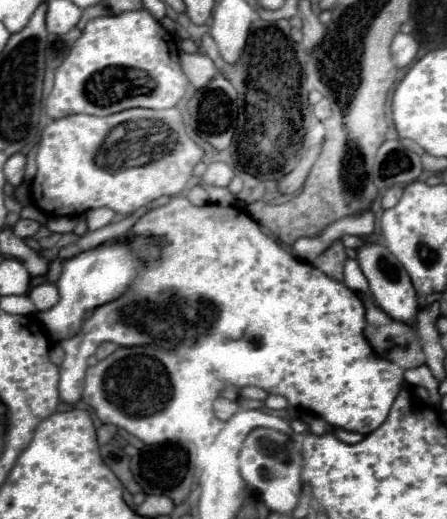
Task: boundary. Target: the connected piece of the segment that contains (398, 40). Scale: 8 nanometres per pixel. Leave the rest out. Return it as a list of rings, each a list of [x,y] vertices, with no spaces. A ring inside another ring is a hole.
[[[397,33],[391,43],[391,59],[397,67],[407,67],[417,57],[419,45],[411,35]]]

